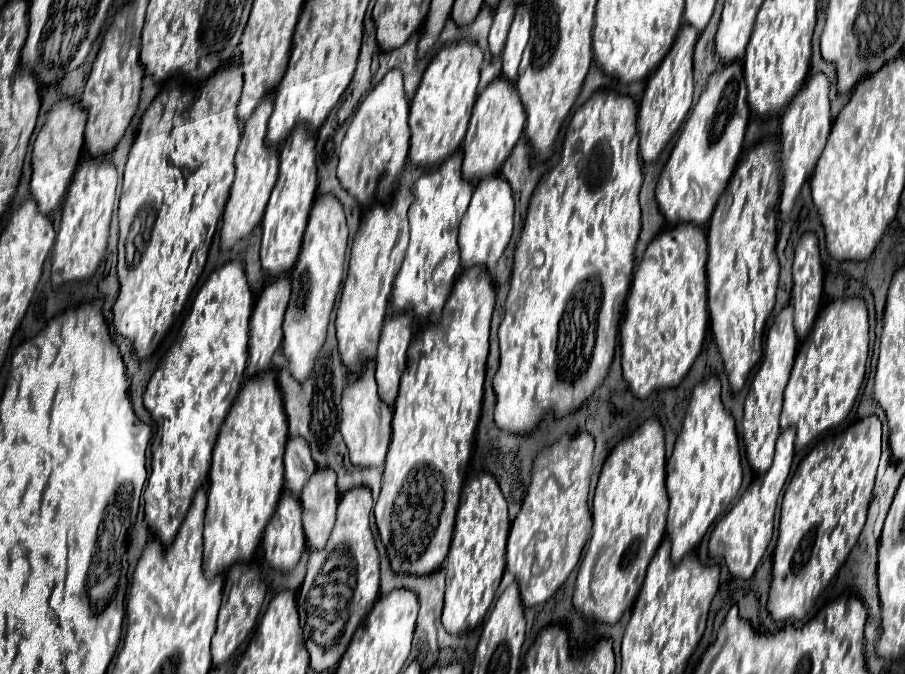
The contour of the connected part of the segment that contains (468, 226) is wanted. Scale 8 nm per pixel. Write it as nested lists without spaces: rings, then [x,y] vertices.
[[[500,175],[482,179],[476,185],[470,207],[460,223],[458,245],[460,245],[460,255],[462,255],[462,267],[466,269],[472,265],[486,265],[488,269],[492,269],[496,261],[502,257],[512,237],[512,227],[514,227],[514,197],[512,197],[508,181]]]

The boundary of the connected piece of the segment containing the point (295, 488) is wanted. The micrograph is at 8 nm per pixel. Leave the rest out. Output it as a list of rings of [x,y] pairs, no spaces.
[[[290,437],[284,451],[284,481],[292,495],[300,497],[306,479],[316,471],[316,463],[310,457],[306,439]]]

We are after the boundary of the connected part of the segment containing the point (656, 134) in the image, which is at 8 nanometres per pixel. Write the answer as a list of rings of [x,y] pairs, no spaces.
[[[684,25],[664,57],[664,61],[658,65],[658,69],[650,75],[646,83],[646,91],[640,103],[640,115],[638,115],[638,135],[640,135],[640,157],[644,163],[656,161],[664,145],[672,139],[672,135],[678,131],[680,123],[686,119],[688,109],[692,105],[692,55],[694,45],[698,39],[698,31],[690,25]]]

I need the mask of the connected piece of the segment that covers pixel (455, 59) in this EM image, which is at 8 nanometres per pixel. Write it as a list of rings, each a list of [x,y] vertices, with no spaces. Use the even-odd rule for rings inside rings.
[[[470,41],[446,45],[426,67],[410,103],[410,161],[416,167],[440,165],[464,139],[482,67],[482,49]]]

